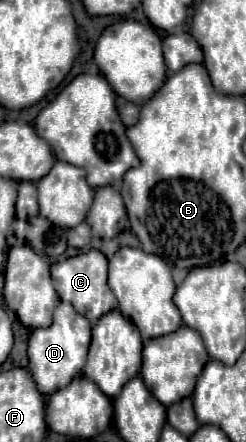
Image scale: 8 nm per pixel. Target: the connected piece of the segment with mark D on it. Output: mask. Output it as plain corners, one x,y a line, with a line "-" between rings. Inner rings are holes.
60,302
54,310
54,322
48,328
34,328
28,342
28,372
32,374
38,390
46,396
66,386
74,374
82,374
86,364
86,350
90,346
90,322
78,314
70,302

